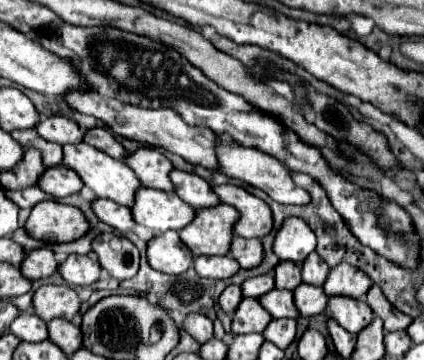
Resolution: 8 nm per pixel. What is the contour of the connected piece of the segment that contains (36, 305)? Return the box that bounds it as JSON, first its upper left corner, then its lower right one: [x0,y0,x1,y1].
[33,286,81,322]

